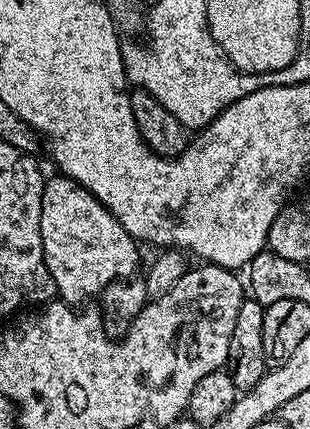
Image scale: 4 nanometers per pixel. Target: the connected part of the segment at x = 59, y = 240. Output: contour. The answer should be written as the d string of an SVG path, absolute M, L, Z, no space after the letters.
M49 176L45 180L42 195L40 230L42 231L44 262L56 284L59 300L67 301L69 305L76 307L79 306L79 301L84 301L87 297L102 292L108 284L111 286L117 279L132 275L127 275L127 273L132 273L136 269L132 256L136 253L138 242L136 238L129 235L126 227L122 227L120 220L89 189L84 189L77 181L71 181L66 176L55 176Z

